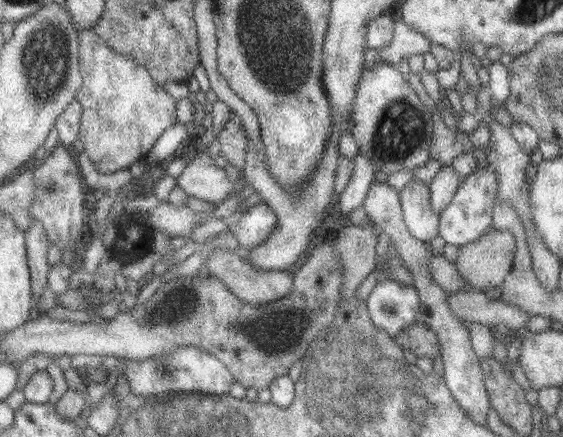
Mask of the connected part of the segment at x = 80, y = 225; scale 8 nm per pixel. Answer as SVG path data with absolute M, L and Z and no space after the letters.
M59 144L53 152L46 154L34 165L33 199L29 206L29 215L44 227L48 242L55 244L61 251L70 249L87 230L84 198L88 196L79 174L78 162L71 148Z

